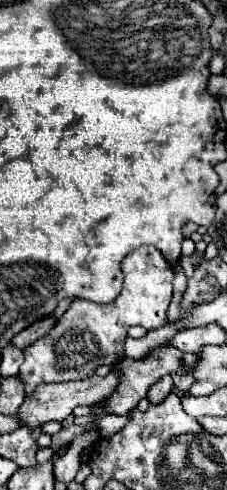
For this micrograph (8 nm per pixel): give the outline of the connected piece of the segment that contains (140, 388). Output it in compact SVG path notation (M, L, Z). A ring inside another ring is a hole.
M160 347L156 351L152 351L146 359L122 359L120 363L120 371L122 371L122 381L118 385L118 389L112 393L110 399L106 399L106 407L112 415L128 415L128 411L132 411L140 399L146 397L148 389L164 375L172 375L172 373L192 373L192 367L196 367L196 355L194 353L184 353L180 349L174 347Z

